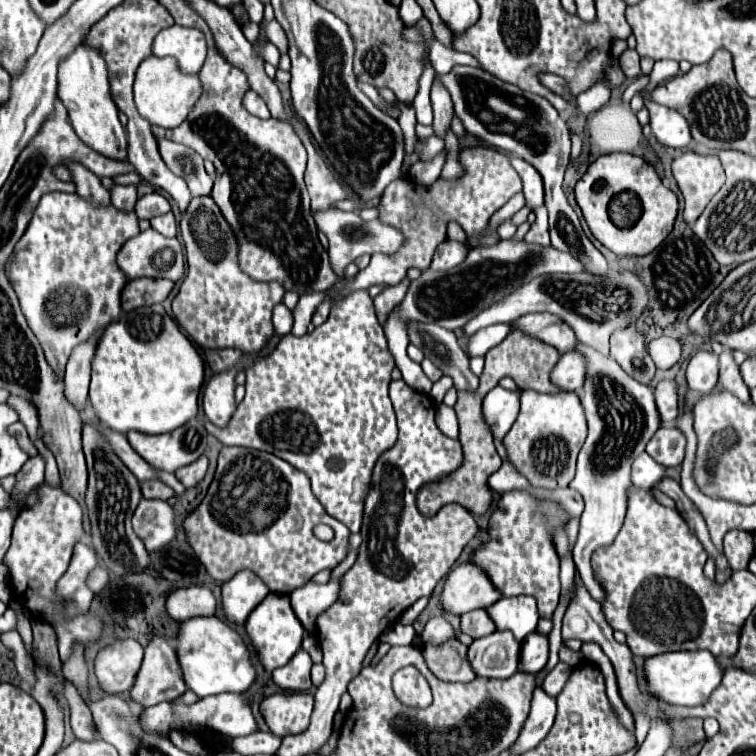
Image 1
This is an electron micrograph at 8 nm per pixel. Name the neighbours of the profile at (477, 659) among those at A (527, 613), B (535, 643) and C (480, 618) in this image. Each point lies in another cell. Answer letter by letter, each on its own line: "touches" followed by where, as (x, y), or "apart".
A: touches (511, 633)
B: touches (519, 656)
C: touches (485, 635)

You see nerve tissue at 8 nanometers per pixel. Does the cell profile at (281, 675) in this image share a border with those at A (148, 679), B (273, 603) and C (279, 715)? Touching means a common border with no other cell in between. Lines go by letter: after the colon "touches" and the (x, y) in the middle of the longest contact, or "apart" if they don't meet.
A: apart
B: touches (288, 661)
C: touches (292, 691)

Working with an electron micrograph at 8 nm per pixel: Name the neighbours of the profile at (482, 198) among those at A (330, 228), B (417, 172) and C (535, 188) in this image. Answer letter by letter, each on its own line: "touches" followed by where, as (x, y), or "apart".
A: touches (398, 230)
B: touches (424, 185)
C: touches (516, 172)

